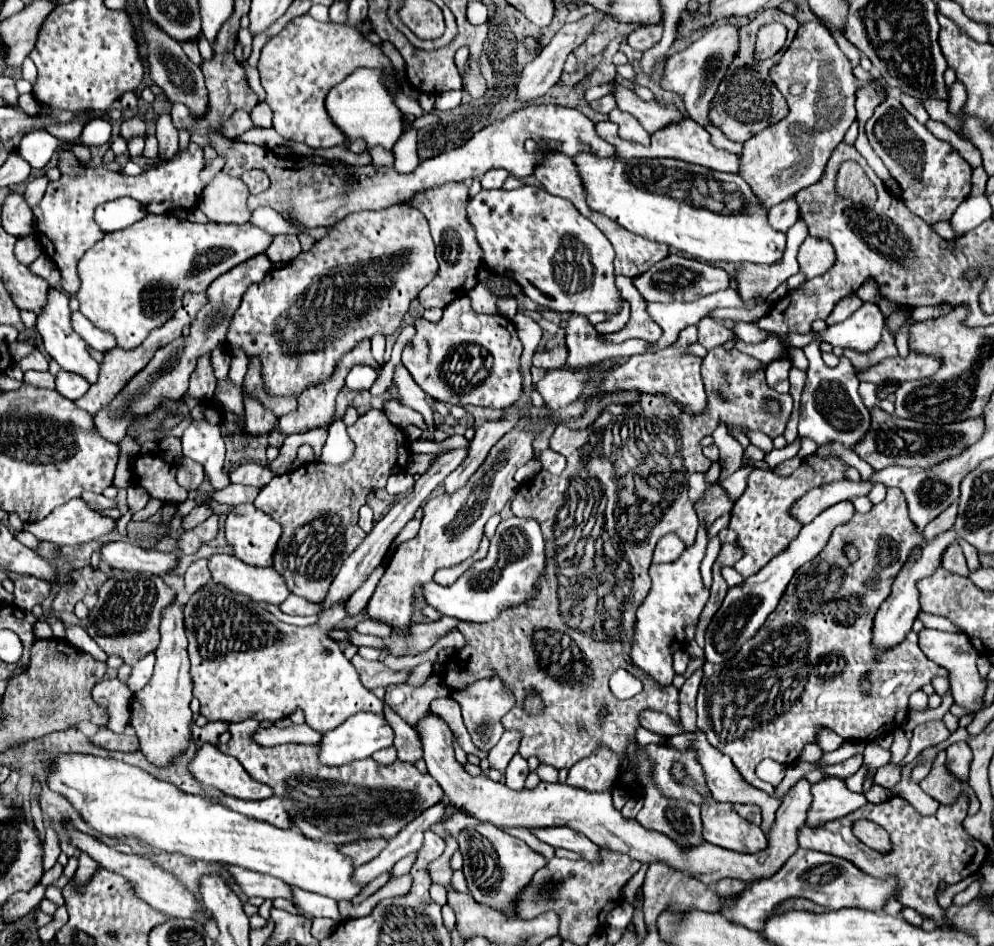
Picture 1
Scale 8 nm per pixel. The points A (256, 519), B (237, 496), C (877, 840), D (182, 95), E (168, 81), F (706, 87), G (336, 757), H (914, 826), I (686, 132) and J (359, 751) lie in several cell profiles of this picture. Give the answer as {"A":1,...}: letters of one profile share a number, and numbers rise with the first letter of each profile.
{"A":1,"B":2,"C":3,"D":4,"E":4,"F":5,"G":6,"H":7,"I":8,"J":6}

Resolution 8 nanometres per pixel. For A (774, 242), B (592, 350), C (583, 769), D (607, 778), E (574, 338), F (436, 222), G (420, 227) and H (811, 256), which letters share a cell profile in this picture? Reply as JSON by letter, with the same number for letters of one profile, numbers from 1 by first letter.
{"A":1,"B":2,"C":3,"D":3,"E":2,"F":4,"G":5,"H":6}

